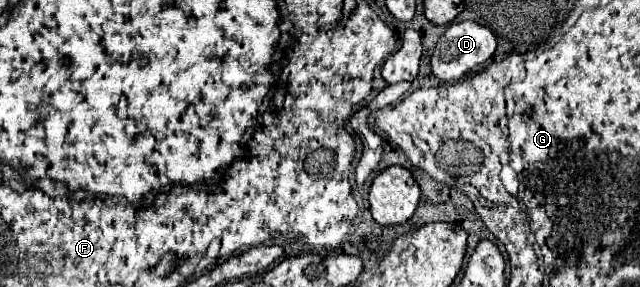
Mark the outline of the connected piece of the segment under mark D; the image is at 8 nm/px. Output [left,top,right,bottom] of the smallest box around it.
[432,21,496,81]

